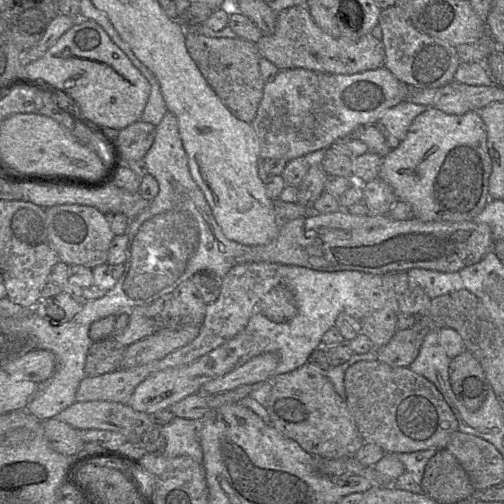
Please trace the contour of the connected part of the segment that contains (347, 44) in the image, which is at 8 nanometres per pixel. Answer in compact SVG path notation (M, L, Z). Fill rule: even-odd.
M306 5L293 6L278 12L274 33L263 35L256 46L261 58L272 62L279 70L302 68L350 75L382 68L385 63L385 48L381 40L370 33L358 40L333 37L315 23Z

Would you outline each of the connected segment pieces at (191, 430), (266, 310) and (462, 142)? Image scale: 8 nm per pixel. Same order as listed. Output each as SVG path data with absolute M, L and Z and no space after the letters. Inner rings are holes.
M175 416L170 423L162 426L160 430L166 440L163 456L168 458L189 456L203 463L199 422Z
M278 285L262 298L257 305L257 312L275 323L285 323L297 315L298 308L291 290Z
M428 108L415 117L399 145L382 157L379 178L392 187L398 200L411 205L414 218L425 222L458 222L472 221L490 200L488 181L491 171L486 127L479 110L471 109L462 115L452 115Z

